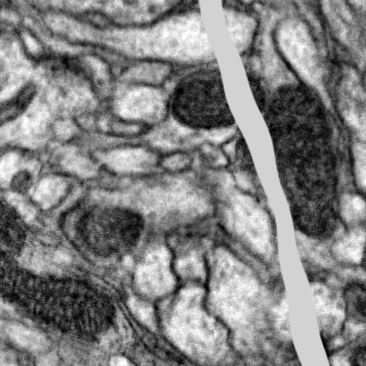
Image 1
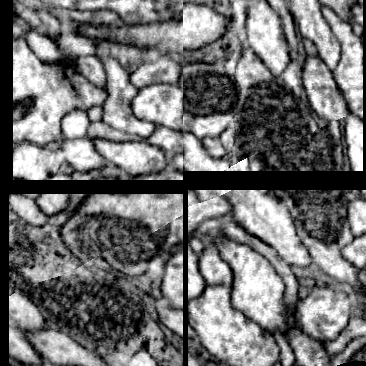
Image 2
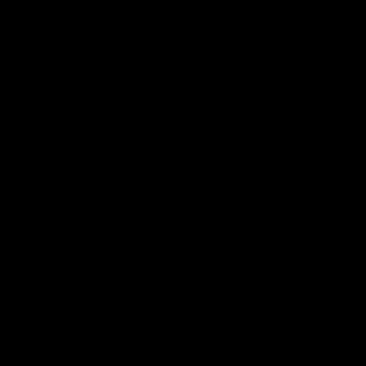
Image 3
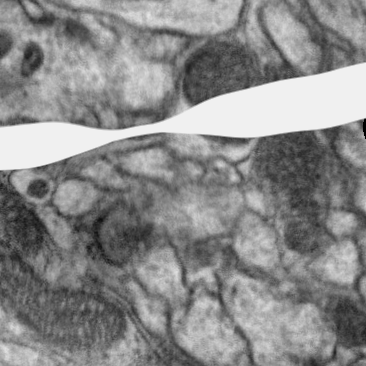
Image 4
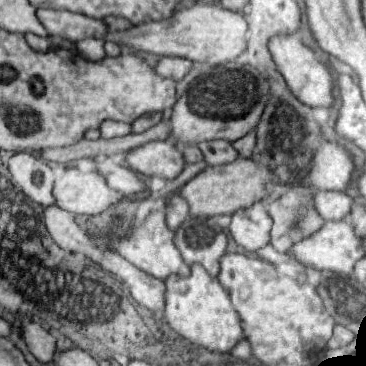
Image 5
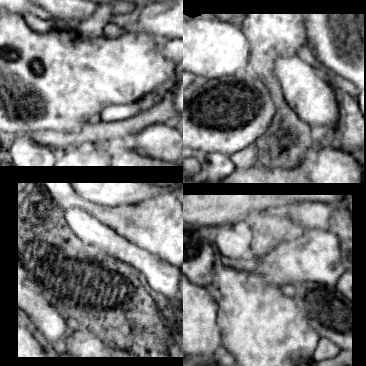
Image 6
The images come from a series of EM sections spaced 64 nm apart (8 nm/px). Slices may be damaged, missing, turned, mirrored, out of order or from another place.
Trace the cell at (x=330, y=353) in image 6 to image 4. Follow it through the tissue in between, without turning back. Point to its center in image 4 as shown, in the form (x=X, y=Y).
(x=344, y=356)

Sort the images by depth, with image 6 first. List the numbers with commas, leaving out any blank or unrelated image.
6, 5, 4, 1, 2

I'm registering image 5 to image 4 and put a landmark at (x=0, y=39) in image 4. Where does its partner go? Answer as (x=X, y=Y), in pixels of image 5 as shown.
(x=3, y=72)

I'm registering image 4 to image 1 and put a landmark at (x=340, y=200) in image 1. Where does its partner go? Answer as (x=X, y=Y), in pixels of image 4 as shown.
(x=333, y=218)

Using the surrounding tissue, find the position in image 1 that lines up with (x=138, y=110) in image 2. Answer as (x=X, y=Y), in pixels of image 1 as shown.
(x=123, y=112)

